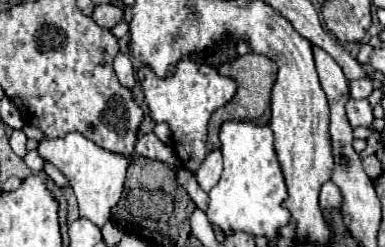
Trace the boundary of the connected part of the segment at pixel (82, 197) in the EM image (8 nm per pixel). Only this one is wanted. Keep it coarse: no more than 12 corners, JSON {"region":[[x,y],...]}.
{"region":[[81,133],[39,143],[97,227],[123,193],[131,157]]}

